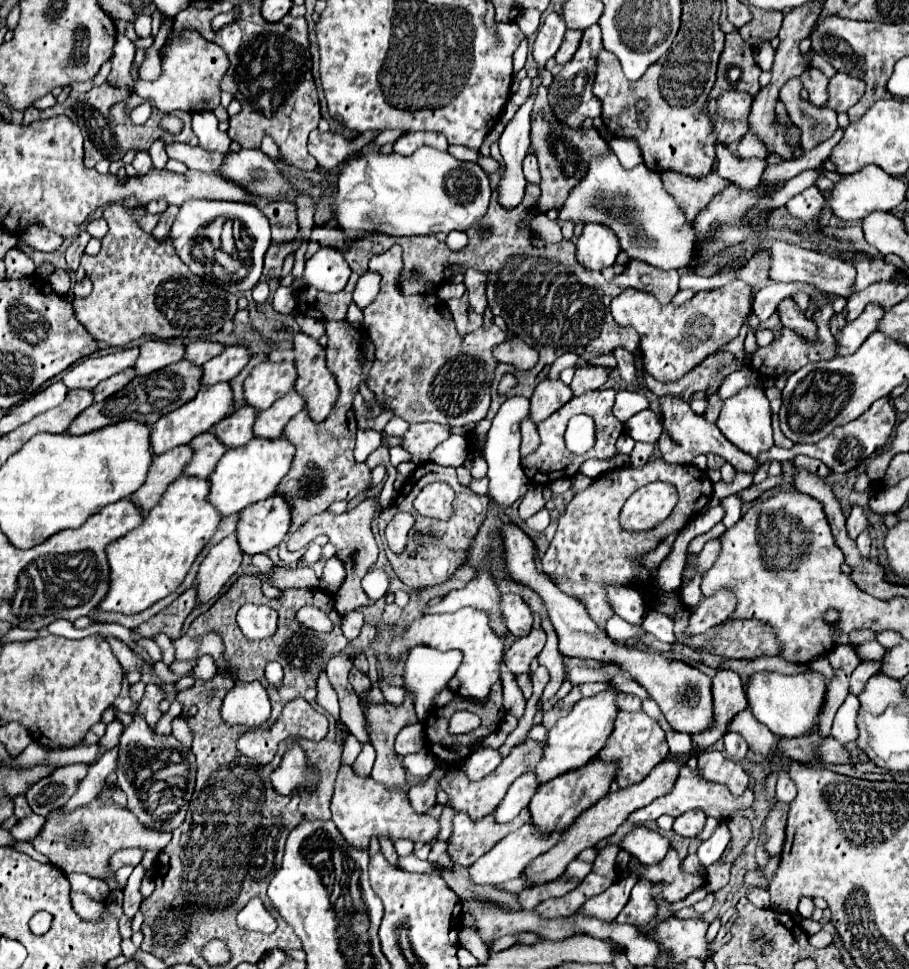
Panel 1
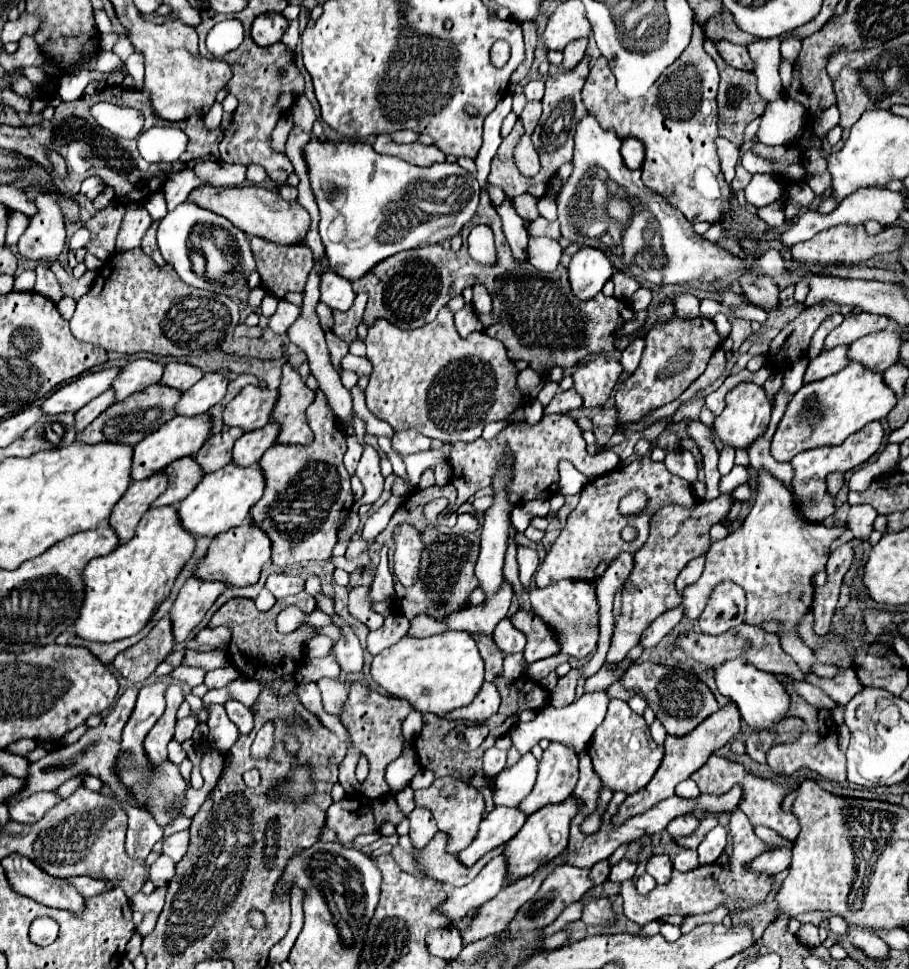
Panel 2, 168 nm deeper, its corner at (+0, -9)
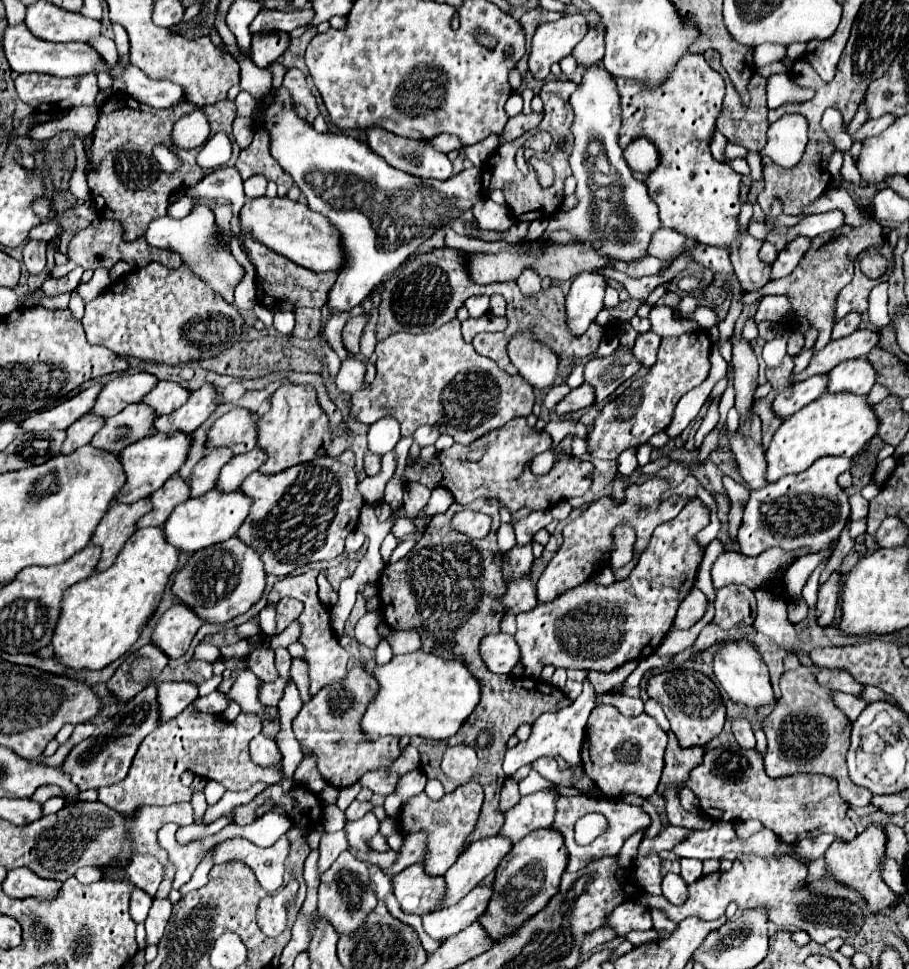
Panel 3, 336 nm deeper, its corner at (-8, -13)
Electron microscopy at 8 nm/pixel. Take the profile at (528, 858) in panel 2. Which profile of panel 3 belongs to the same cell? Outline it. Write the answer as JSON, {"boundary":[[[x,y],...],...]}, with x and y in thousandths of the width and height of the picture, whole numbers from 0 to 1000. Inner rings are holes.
{"boundary":[[[594,856],[576,864],[576,868],[568,870],[554,889],[546,895],[546,905],[541,911],[541,930],[537,932],[537,942],[528,946],[532,959],[539,963],[543,973],[552,971],[552,967],[563,965],[570,955],[576,955],[581,946],[587,946],[590,940],[598,938],[603,930],[614,922],[616,905],[623,899],[625,880],[620,874],[620,866],[616,860],[607,856]]]}

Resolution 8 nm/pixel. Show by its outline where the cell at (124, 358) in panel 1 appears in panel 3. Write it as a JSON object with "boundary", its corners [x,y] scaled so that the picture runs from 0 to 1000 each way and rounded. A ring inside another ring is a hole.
{"boundary":[[[101,397],[99,401],[86,406],[84,410],[66,416],[64,420],[55,422],[55,424],[46,424],[46,426],[37,426],[35,430],[22,434],[22,441],[31,447],[40,447],[40,445],[57,445],[57,443],[75,443],[84,432],[88,432],[90,428],[95,428],[99,424],[99,420],[106,414],[106,408],[112,399],[110,397]]]}

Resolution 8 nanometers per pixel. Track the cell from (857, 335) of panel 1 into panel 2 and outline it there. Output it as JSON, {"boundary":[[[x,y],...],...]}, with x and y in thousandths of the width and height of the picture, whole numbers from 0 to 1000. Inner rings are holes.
{"boundary":[[[922,356],[920,360],[904,362],[898,370],[891,373],[884,387],[884,395],[917,387],[920,383],[926,383],[931,377],[933,377],[933,356]]]}

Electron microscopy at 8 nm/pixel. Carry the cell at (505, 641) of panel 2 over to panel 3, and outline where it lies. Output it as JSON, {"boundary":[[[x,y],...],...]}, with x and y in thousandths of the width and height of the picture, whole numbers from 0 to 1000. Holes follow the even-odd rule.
{"boundary":[[[546,653],[530,657],[528,676],[541,695],[561,695],[572,680],[572,670],[563,655]]]}

